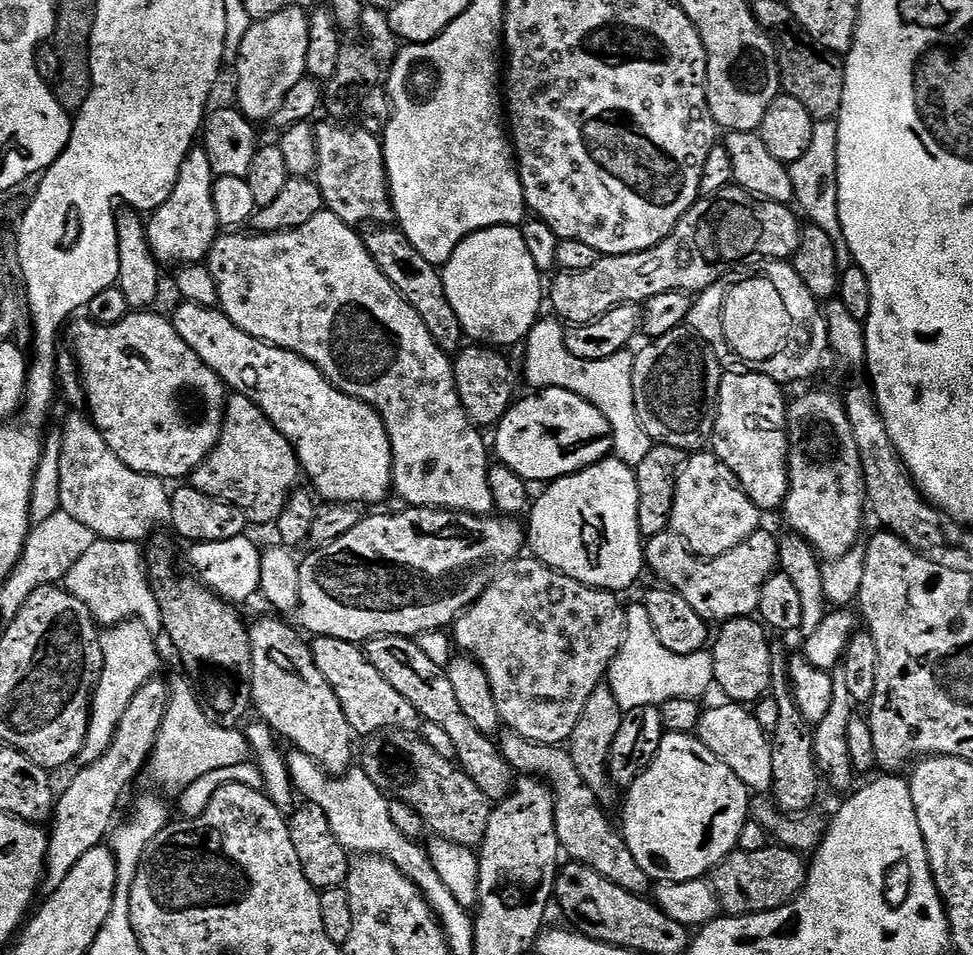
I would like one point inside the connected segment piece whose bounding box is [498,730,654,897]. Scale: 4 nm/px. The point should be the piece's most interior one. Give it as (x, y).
(586, 836)

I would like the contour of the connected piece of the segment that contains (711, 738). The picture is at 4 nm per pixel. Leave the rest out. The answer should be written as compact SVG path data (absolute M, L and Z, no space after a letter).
M724 702L722 706L705 709L701 713L696 732L707 748L734 770L745 789L764 794L771 791L773 784L772 743L756 716L747 710L747 707L733 702Z

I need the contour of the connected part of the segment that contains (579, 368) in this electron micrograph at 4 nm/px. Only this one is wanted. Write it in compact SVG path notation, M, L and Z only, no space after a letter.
M541 318L528 331L524 348L524 376L533 389L561 388L570 390L586 402L598 406L604 417L612 423L612 443L615 459L629 466L643 465L646 454L653 448L652 440L646 434L638 418L634 400L634 356L625 350L605 360L583 360L570 350L564 341L565 325L559 319Z

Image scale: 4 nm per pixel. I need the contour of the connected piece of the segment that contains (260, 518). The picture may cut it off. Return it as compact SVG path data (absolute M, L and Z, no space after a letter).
M244 407L248 408L231 409L227 434L221 436L212 453L192 471L190 484L210 498L238 506L253 525L272 526L288 507L295 484L302 480L300 459L291 442L267 420L260 408Z

